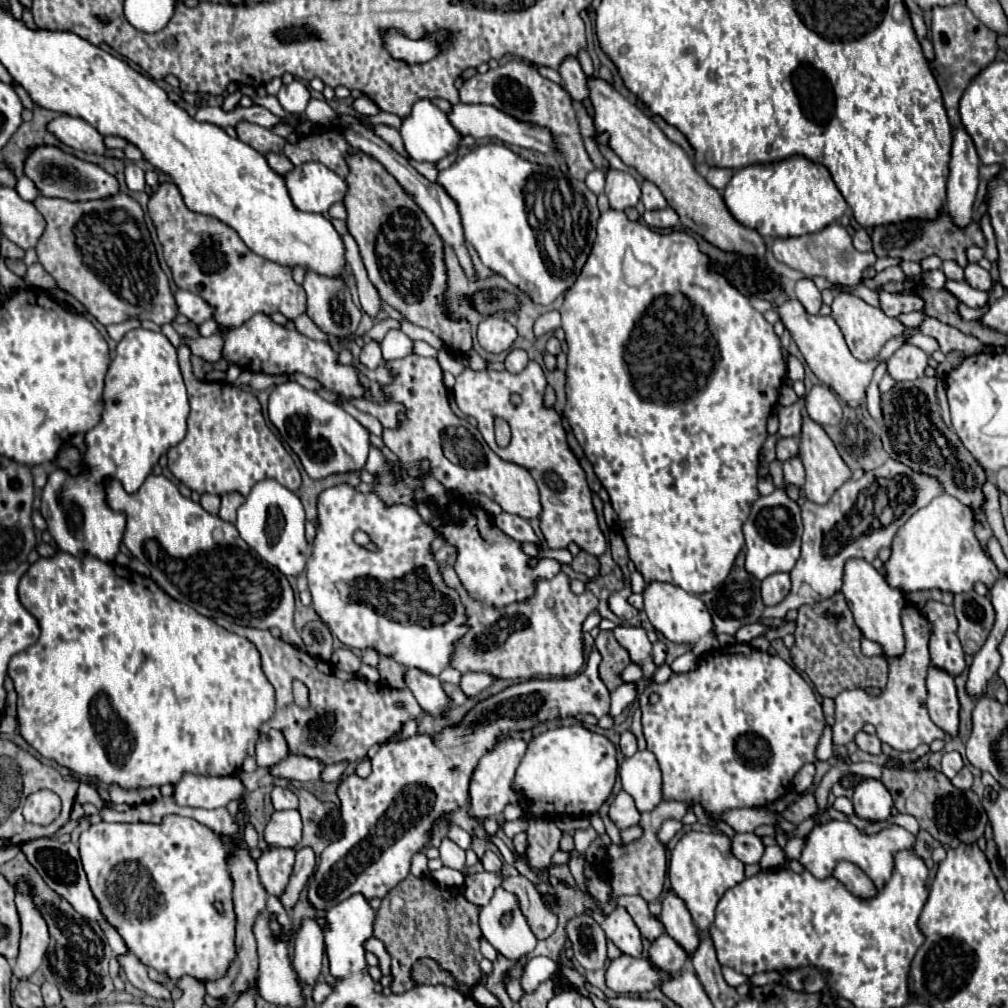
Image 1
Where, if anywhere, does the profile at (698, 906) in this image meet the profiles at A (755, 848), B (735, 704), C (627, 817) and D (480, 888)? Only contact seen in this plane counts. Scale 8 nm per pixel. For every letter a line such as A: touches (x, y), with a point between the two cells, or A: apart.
A: touches (735, 855)
B: apart
C: apart
D: apart

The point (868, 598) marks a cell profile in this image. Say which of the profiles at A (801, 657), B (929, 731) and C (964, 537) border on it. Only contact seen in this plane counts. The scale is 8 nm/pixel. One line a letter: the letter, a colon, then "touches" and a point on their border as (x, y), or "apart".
A: touches (851, 613)
B: touches (903, 633)
C: touches (891, 586)

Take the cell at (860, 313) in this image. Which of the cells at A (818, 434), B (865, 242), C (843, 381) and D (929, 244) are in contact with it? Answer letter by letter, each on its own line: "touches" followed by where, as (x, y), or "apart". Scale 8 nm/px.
A: apart
B: apart
C: touches (847, 344)
D: apart

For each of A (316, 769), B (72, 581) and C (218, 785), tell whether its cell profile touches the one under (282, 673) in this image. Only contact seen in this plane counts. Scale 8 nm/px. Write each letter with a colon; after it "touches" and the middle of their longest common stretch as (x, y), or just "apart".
A: touches (309, 756)
B: touches (264, 674)
C: apart

